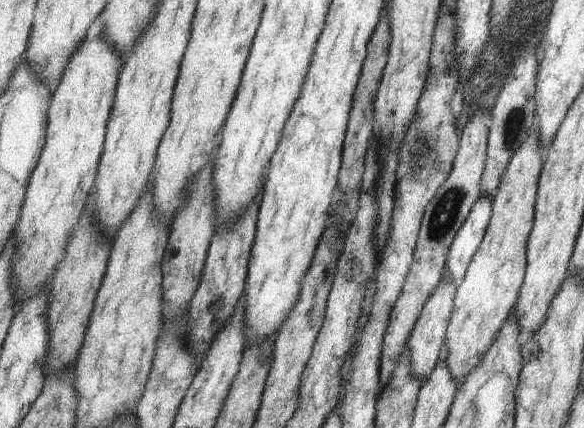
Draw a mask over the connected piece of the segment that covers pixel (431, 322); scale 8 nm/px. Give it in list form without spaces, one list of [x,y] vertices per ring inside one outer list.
[[[444,277],[438,289],[434,291],[429,302],[422,311],[421,317],[415,324],[414,331],[410,339],[409,355],[411,360],[410,367],[411,373],[416,380],[420,383],[422,388],[438,366],[438,361],[442,353],[442,349],[446,345],[446,335],[450,324],[451,314],[455,309],[455,296],[457,293],[457,284],[445,280]]]

